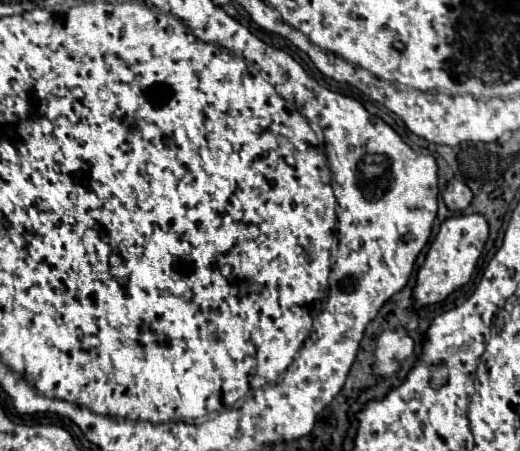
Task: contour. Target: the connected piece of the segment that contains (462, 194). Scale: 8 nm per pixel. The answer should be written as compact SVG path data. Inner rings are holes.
M450 181L442 193L444 203L450 211L462 211L470 205L472 201L472 191L462 183L462 181Z

